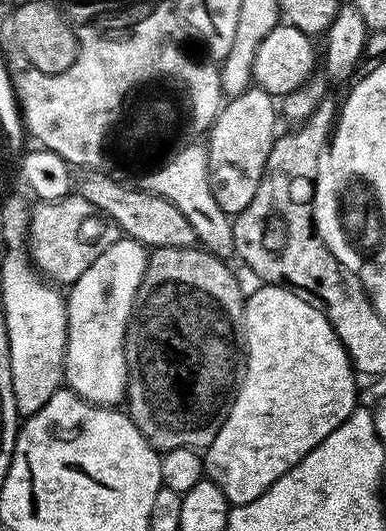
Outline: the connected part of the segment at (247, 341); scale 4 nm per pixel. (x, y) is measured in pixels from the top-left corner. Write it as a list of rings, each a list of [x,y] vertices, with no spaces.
[[[263,284],[252,296],[250,293],[246,297],[243,306],[243,343],[245,345],[243,383],[239,386],[239,393],[235,395],[231,409],[223,418],[221,430],[217,430],[217,438],[213,438],[213,442],[205,449],[203,456],[206,479],[211,480],[219,487],[225,494],[228,505],[231,506],[253,502],[253,498],[265,494],[265,490],[269,490],[269,486],[273,486],[273,482],[277,482],[277,478],[281,478],[290,468],[297,466],[297,462],[301,462],[320,442],[329,438],[329,434],[333,434],[333,430],[337,430],[337,426],[345,423],[357,407],[357,401],[355,401],[357,373],[352,368],[351,360],[347,357],[346,350],[341,346],[333,326],[329,326],[329,322],[325,318],[325,314],[321,314],[321,310],[309,306],[309,302],[305,302],[305,298],[297,298],[297,294],[293,290],[282,288],[279,284]]]

